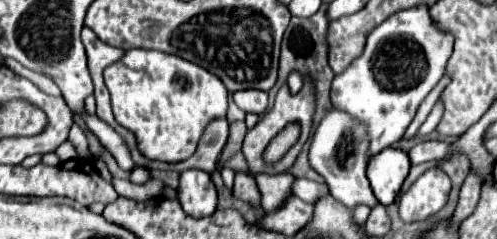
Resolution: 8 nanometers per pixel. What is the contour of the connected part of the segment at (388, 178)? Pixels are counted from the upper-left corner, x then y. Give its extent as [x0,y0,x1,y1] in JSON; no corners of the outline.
[367,147,409,205]

